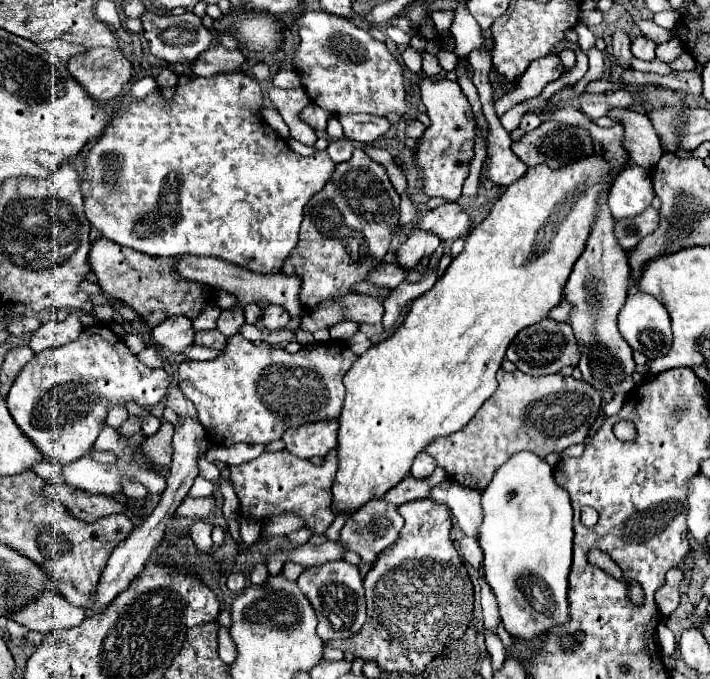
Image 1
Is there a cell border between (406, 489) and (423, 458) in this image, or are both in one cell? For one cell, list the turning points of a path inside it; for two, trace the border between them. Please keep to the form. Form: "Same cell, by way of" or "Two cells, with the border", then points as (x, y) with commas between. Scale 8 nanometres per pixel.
Two cells, with the border (410, 475), (412, 475), (412, 477), (417, 477), (418, 479), (429, 477), (438, 465)

